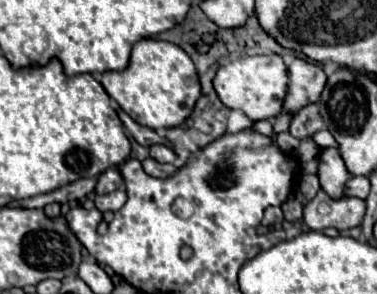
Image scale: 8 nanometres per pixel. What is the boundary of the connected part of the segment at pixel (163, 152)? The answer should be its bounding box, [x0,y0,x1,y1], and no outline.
[151,144,177,162]

